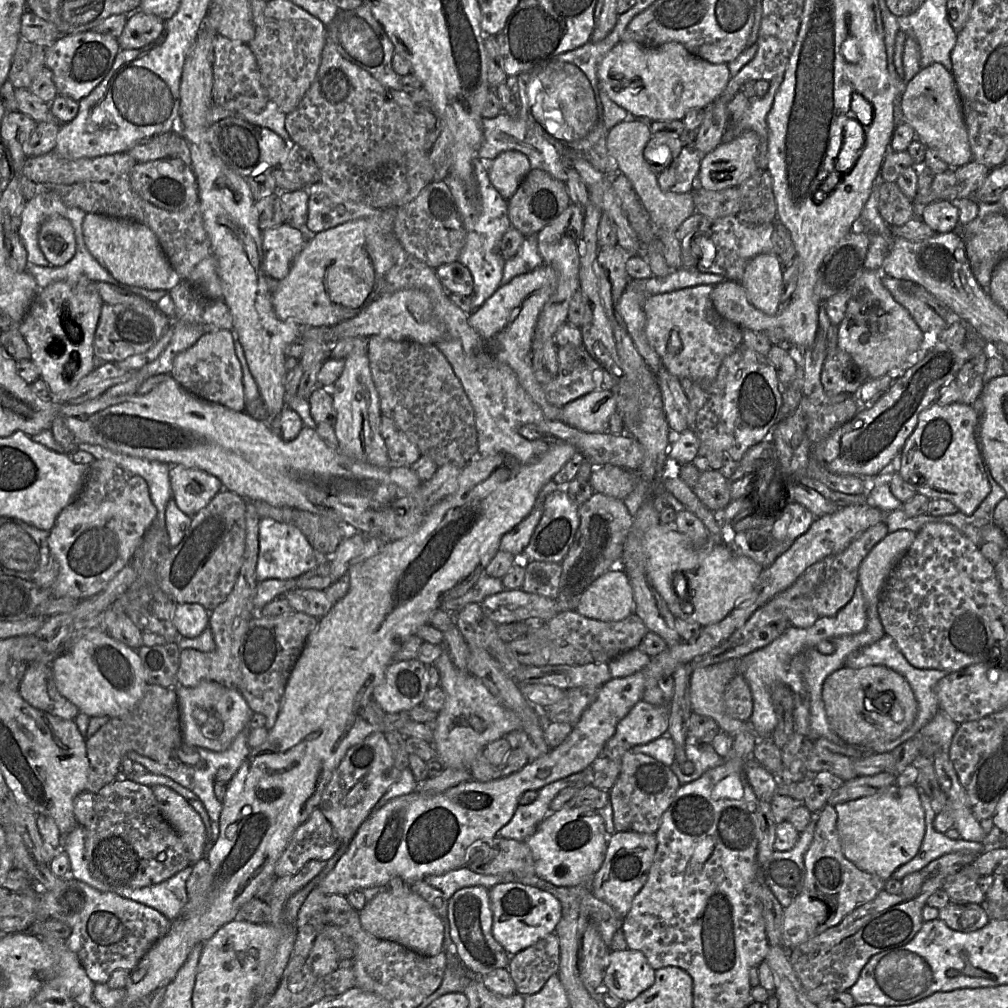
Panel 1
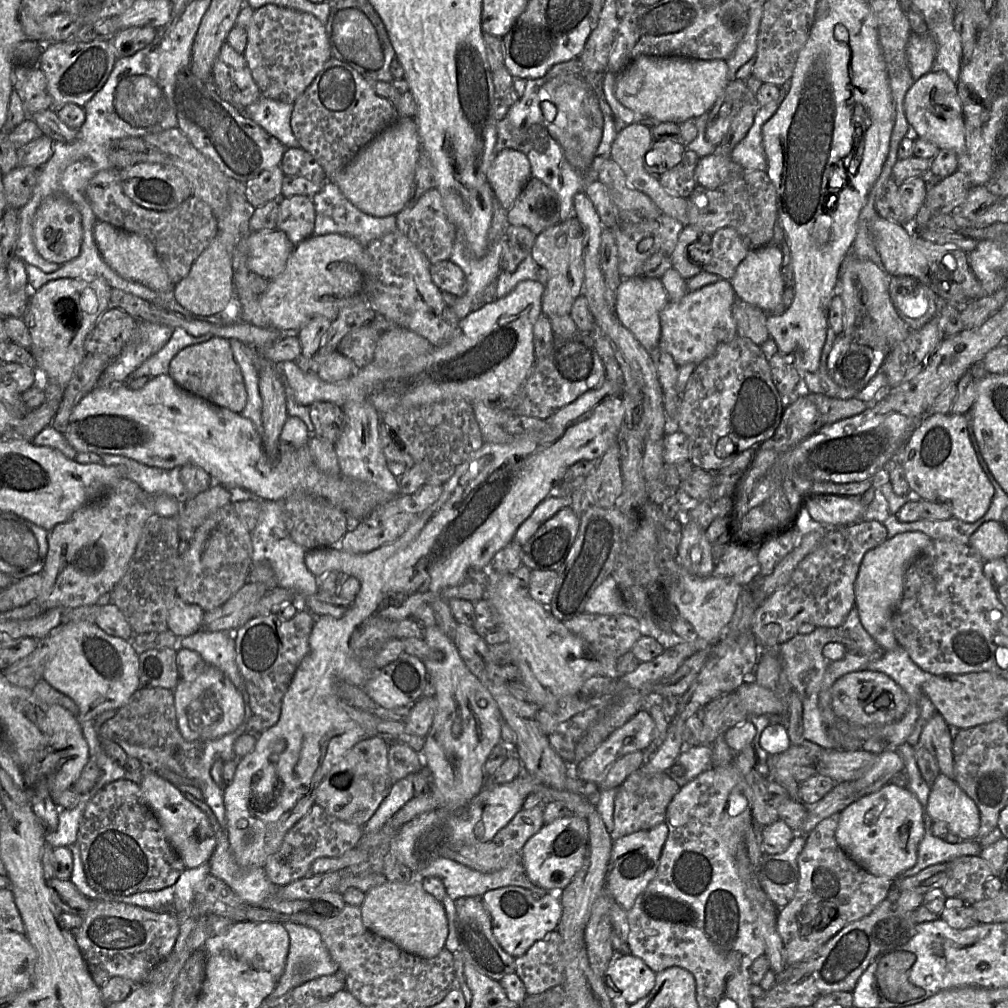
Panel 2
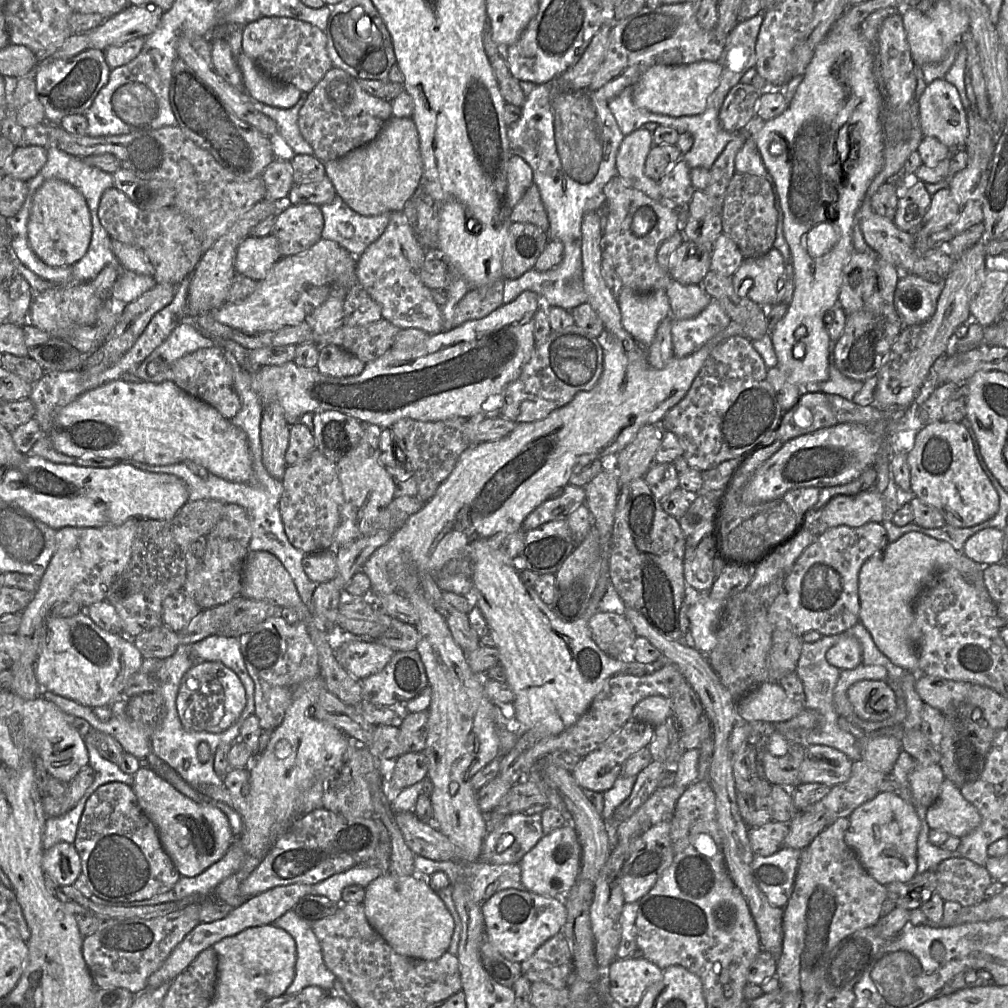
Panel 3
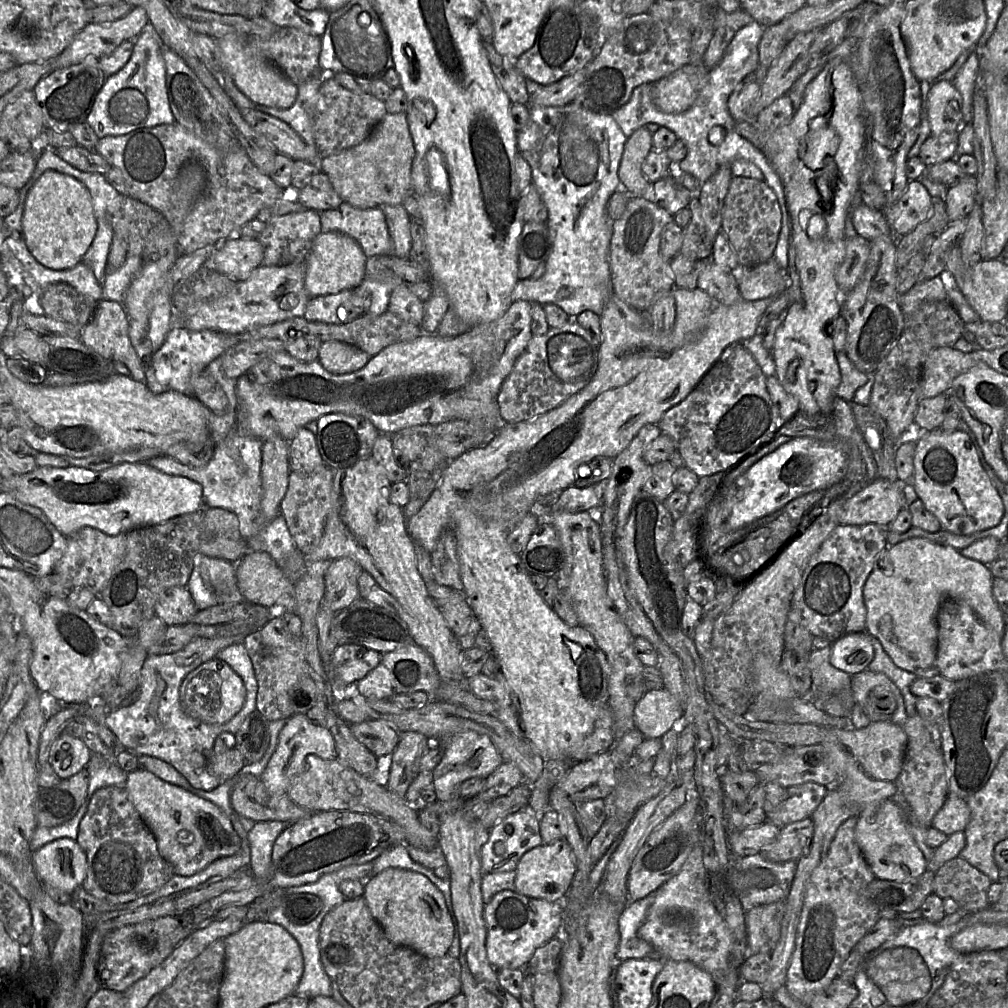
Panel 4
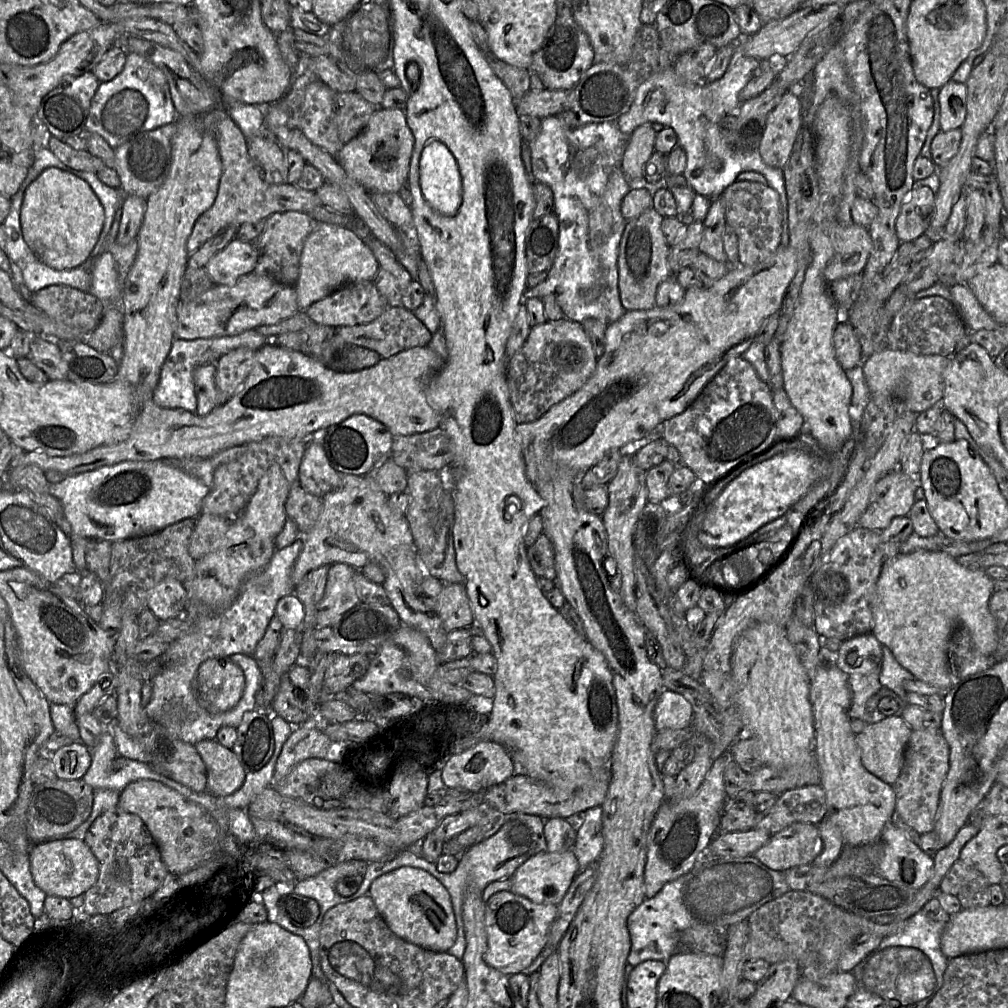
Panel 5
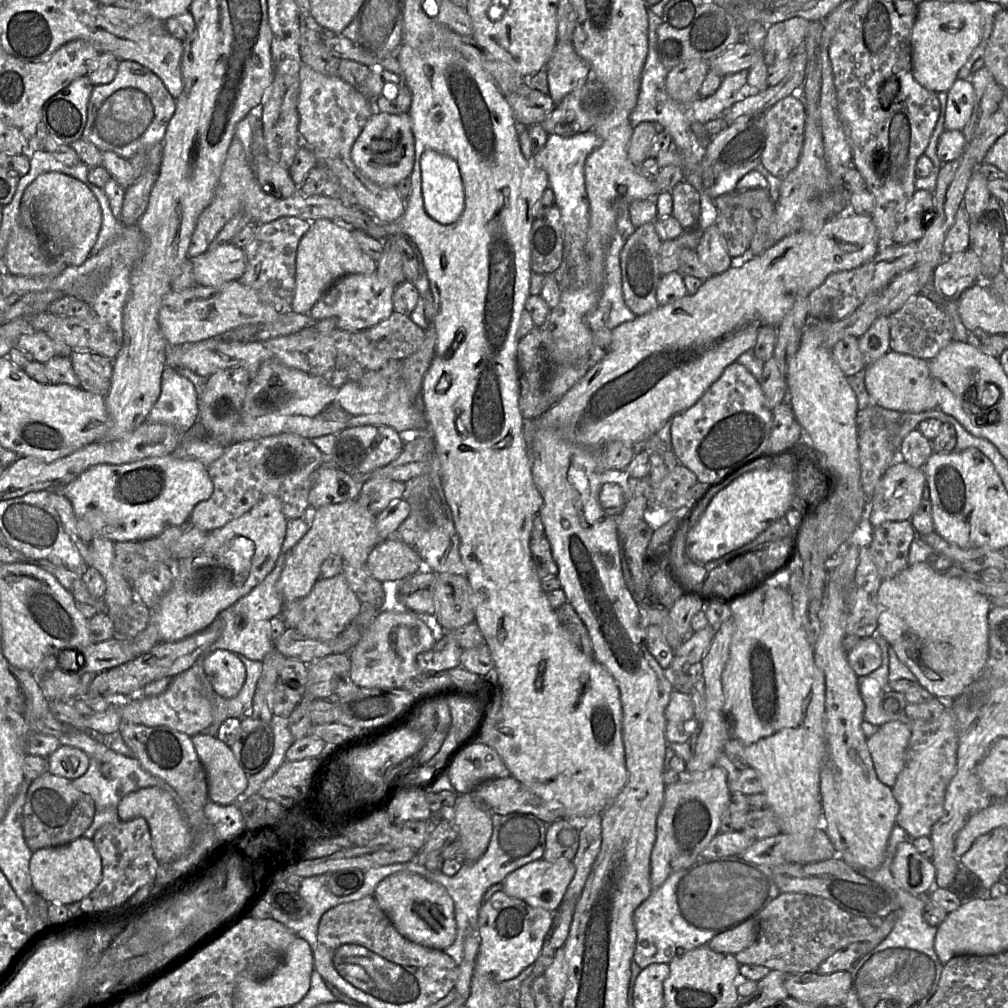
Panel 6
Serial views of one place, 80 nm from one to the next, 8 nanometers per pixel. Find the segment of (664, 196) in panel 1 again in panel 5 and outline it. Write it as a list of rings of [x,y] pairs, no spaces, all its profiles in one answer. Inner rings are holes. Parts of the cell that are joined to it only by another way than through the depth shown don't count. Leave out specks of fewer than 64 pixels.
[[[651,124],[638,126],[628,137],[621,167],[629,181],[643,179],[643,166],[655,151],[657,133]]]

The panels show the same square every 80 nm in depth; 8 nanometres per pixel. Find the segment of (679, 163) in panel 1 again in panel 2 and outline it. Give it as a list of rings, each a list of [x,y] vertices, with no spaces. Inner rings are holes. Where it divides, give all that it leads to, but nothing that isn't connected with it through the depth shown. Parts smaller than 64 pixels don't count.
[[[686,148],[681,161],[658,177],[661,186],[672,195],[688,199],[697,185],[694,172],[699,160],[694,151]]]

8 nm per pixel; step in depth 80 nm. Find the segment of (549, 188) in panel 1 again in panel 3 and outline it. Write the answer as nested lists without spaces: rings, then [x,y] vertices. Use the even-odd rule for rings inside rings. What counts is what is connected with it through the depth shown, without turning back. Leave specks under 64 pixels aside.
[[[532,183],[526,190],[521,200],[512,209],[510,218],[512,222],[531,223],[544,232],[549,231],[548,215],[536,184]]]

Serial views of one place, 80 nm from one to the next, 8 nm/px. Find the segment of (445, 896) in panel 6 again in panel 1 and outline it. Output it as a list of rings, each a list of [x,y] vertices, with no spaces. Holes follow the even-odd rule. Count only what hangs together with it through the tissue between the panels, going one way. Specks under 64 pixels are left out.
[[[409,889],[404,895],[380,893],[359,911],[362,928],[372,936],[390,940],[424,956],[435,956],[442,951],[444,923],[421,896]]]

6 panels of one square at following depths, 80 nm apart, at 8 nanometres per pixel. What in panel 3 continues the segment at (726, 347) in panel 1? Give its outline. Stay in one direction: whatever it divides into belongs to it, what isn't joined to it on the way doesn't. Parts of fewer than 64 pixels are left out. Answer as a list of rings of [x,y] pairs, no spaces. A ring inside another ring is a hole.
[[[712,299],[696,317],[686,320],[672,319],[671,334],[674,357],[686,357],[708,343],[731,323],[719,302]]]

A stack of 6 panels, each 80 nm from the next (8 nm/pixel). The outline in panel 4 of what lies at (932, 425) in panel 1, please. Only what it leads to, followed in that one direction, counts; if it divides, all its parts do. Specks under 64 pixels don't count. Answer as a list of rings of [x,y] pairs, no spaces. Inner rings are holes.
[[[939,428],[924,433],[916,443],[912,484],[918,498],[940,521],[942,529],[951,533],[971,535],[993,528],[1004,515],[1004,504],[996,487],[982,467],[970,437],[961,430],[946,433]]]

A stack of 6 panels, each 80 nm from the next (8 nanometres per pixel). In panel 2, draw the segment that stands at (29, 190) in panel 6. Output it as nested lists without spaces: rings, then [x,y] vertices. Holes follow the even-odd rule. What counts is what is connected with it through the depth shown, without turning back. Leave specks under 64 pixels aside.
[[[61,197],[46,198],[35,214],[32,232],[37,251],[49,262],[63,265],[80,253],[83,239],[81,214],[69,200]]]

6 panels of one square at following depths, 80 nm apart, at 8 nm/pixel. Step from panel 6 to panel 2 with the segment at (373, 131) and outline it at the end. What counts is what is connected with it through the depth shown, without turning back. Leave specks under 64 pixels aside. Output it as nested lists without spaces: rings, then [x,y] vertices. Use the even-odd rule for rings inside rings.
[[[399,118],[363,146],[330,182],[362,212],[376,217],[396,215],[410,203],[421,149],[415,119]]]

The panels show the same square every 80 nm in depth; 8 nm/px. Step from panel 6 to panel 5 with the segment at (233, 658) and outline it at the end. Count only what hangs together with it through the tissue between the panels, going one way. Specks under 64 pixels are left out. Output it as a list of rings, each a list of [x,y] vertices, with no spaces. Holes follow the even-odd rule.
[[[228,656],[204,661],[193,680],[198,706],[213,714],[224,713],[235,707],[244,689],[244,672]]]

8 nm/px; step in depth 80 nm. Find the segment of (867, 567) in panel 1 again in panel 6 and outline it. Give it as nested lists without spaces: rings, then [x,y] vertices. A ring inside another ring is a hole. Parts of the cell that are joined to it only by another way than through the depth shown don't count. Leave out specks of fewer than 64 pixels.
[[[925,562],[909,565],[893,578],[882,580],[878,595],[876,633],[895,650],[899,660],[916,676],[925,690],[940,700],[958,697],[967,686],[982,676],[989,653],[988,616],[991,599],[975,591],[965,578],[948,576]]]

